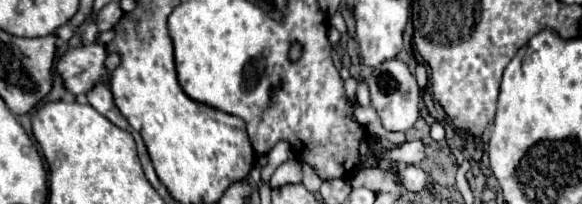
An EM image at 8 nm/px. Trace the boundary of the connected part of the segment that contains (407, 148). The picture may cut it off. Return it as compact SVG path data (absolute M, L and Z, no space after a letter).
M410 141L410 143L404 143L396 149L390 149L390 151L384 151L384 157L390 157L394 159L396 163L410 163L410 165L416 165L424 159L424 145L420 141Z

